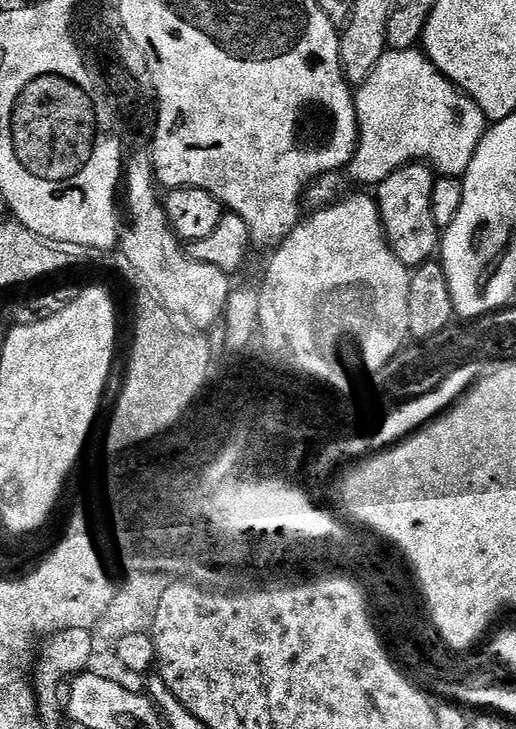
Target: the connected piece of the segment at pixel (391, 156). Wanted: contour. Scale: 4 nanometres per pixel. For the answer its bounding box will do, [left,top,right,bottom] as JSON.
[346,50,486,186]

